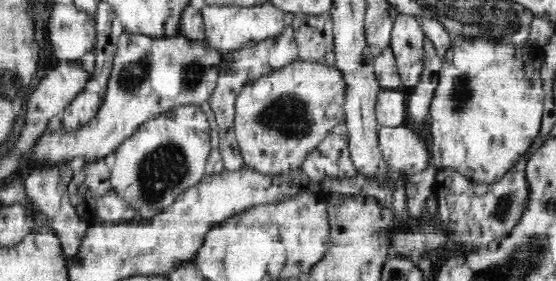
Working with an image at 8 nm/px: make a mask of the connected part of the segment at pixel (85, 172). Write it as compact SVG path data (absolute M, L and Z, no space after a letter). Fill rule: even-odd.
M110 157L96 160L93 164L79 165L72 171L68 184L69 200L76 213L86 220L90 228L101 223L96 214L96 201L112 191L110 185Z

